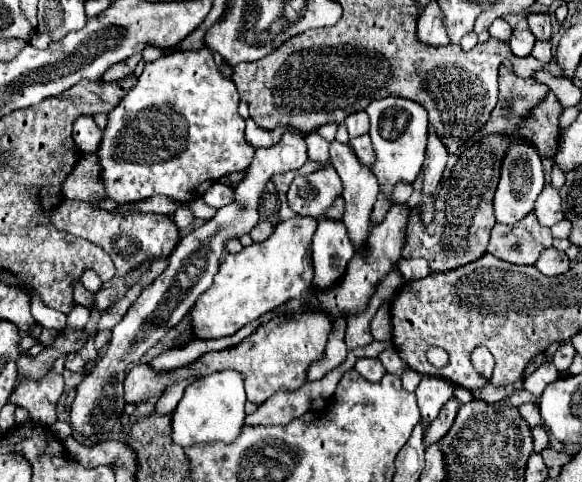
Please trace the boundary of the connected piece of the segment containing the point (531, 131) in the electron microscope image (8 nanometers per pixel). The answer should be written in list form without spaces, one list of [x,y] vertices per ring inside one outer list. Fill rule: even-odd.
[[[550,91],[544,101],[530,113],[524,127],[518,131],[540,149],[540,157],[554,157],[560,139],[560,115],[564,107]]]

